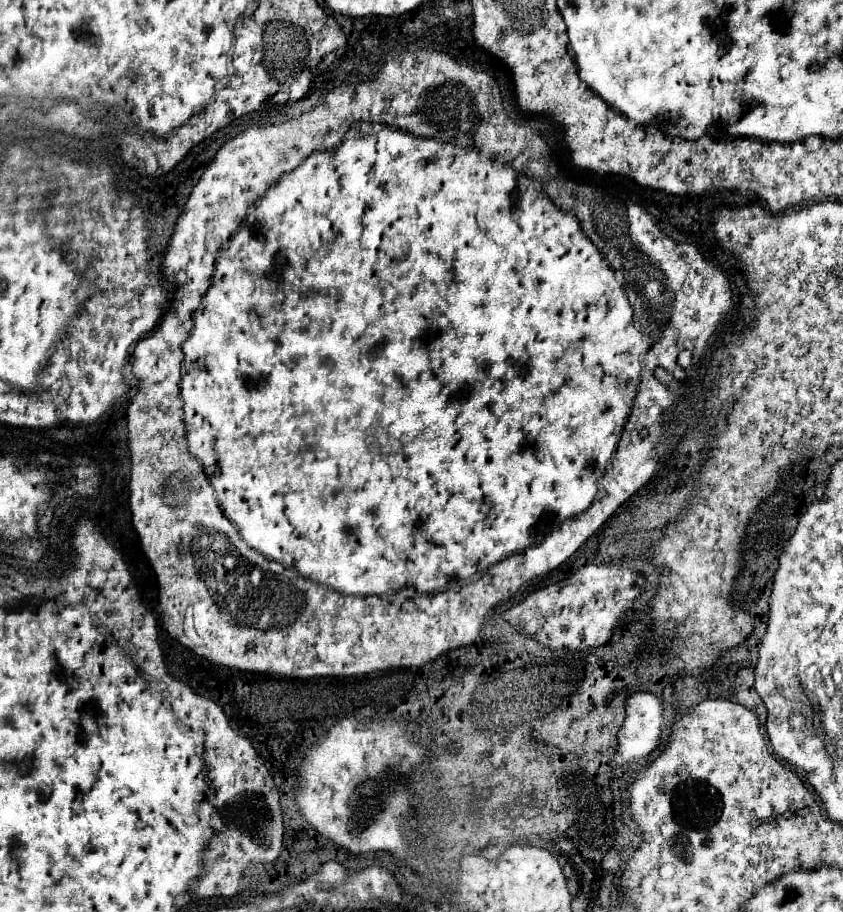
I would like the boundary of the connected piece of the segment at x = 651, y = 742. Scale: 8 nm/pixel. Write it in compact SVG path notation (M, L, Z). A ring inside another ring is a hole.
M636 691L626 699L626 717L624 717L624 723L622 723L620 733L618 733L618 751L616 751L614 761L612 761L614 770L612 781L623 773L624 765L628 765L629 761L646 759L660 745L660 739L662 739L662 709L664 709L662 699L658 695L652 695L652 693Z

